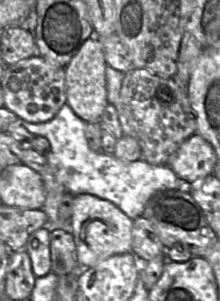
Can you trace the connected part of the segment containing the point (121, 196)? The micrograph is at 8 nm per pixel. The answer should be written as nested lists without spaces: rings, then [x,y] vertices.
[[[65,103],[54,118],[43,123],[31,123],[23,119],[18,119],[16,123],[23,125],[34,136],[45,137],[51,146],[51,152],[46,155],[49,164],[56,166],[56,178],[66,188],[67,192],[73,195],[92,194],[101,199],[112,202],[121,209],[131,219],[142,216],[147,202],[150,198],[161,190],[180,189],[191,193],[201,186],[201,181],[186,182],[177,176],[168,165],[152,165],[143,159],[133,162],[125,162],[113,154],[106,154],[103,151],[93,151],[85,136],[86,122],[83,121],[72,108]]]

